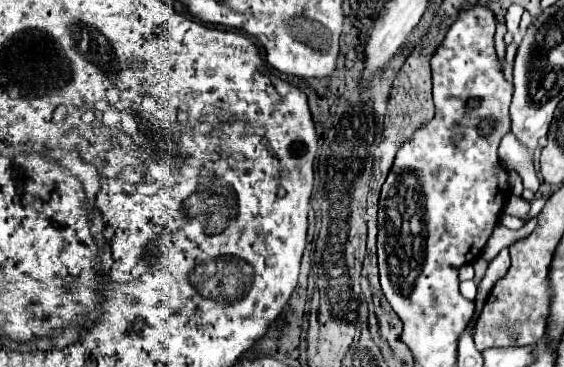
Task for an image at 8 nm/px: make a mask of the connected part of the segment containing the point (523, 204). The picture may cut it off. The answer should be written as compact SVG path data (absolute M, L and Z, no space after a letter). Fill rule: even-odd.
M511 194L511 196L509 196L509 200L507 200L507 204L505 204L505 210L503 210L503 214L517 216L517 218L521 218L521 220L523 220L523 218L527 218L527 214L529 214L529 208L531 208L531 204L529 204L525 198Z

